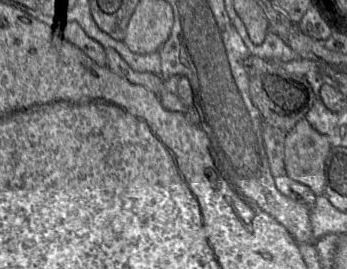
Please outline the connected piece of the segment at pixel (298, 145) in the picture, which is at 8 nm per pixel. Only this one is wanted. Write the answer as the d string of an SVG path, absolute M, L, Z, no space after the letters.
M304 118L285 137L284 164L287 175L311 188L316 196L324 194L325 163L331 143Z

